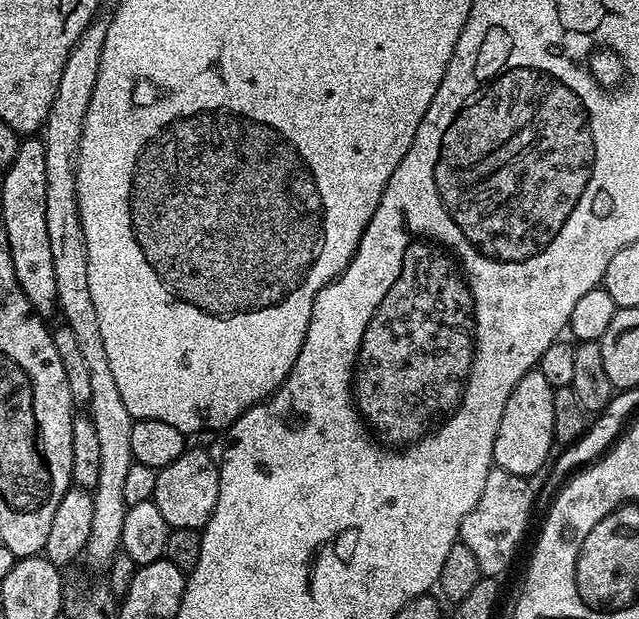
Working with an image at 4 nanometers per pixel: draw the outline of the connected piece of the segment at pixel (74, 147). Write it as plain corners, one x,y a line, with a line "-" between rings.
102,16
84,28
80,40
72,48
68,60
64,64
64,72
60,72
60,88
56,88
56,100
52,100
52,108
46,117
46,124
40,131
44,144
44,212
48,216
48,236
52,244
52,268
56,272
56,296
58,310
62,314
61,321
72,332
76,332
76,341
80,344
84,361
88,368
92,383
92,396
88,403
88,412
96,424
96,436
100,439
100,480
92,487
94,507
92,508
92,533
88,536
85,557
90,558
94,566
109,567
110,561
120,551
122,533
124,532
124,516
126,501
124,500
124,479
128,476
128,468
132,468
132,428
136,419
124,408
124,399
120,397
120,388
116,388
116,380
112,377
112,368
108,364
108,352
104,349
104,340
100,336
100,320
96,316
96,304
92,304
92,291
88,288
88,252
84,240
84,228
78,211
78,189
76,188
76,172
78,171
78,153
80,152
80,136
84,132
84,116
88,116
88,104
92,100
92,88
96,86
96,76
100,70
100,56
104,48
104,39
108,36
109,21

